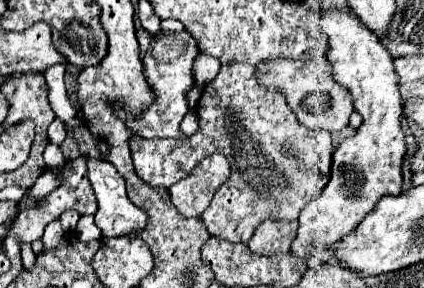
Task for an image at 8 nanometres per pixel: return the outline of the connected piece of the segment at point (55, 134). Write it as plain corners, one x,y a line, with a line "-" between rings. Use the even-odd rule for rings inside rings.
55,117
55,121
49,125
49,141
55,145
61,145
65,141
65,135
67,135
67,131
65,131
63,121
57,121
57,117

